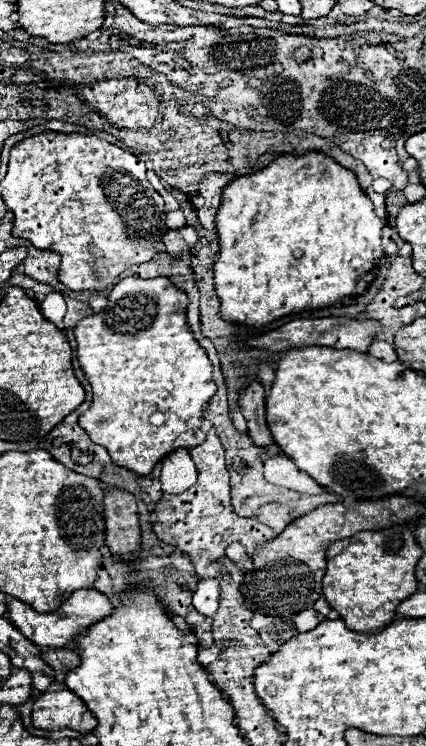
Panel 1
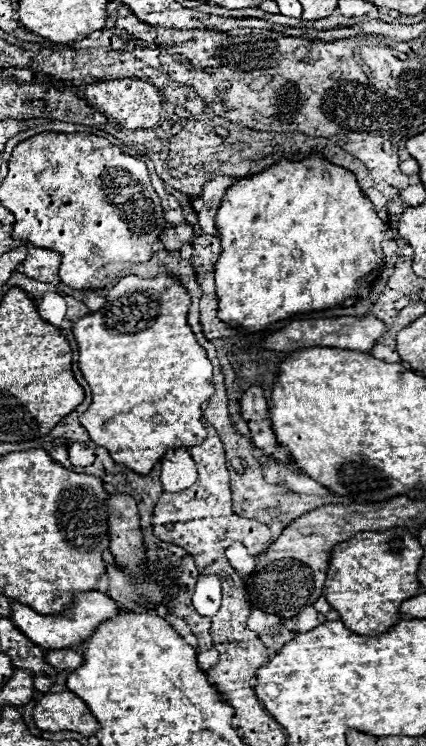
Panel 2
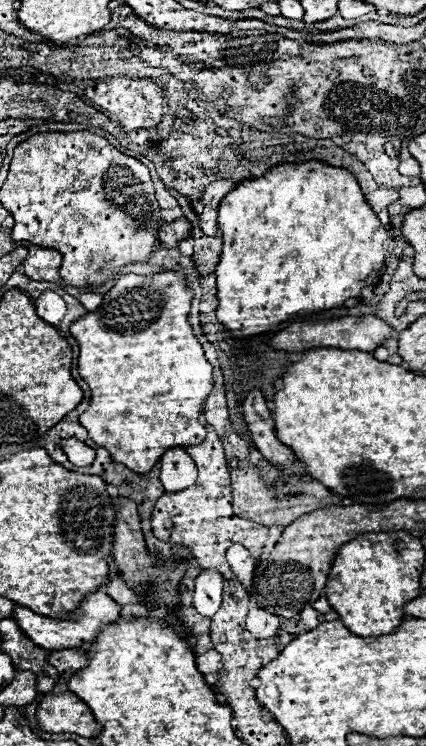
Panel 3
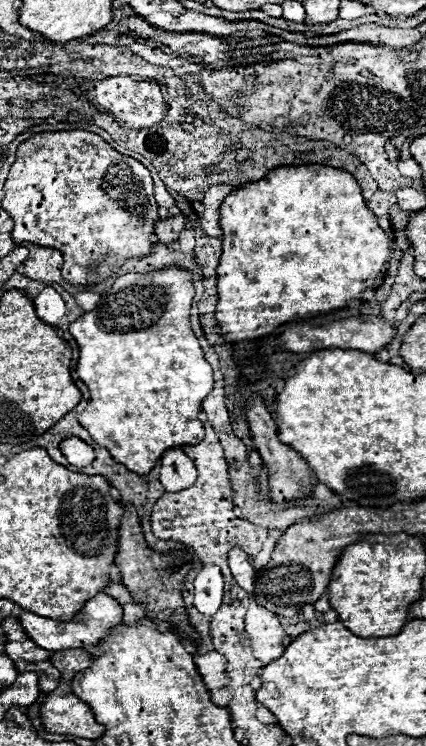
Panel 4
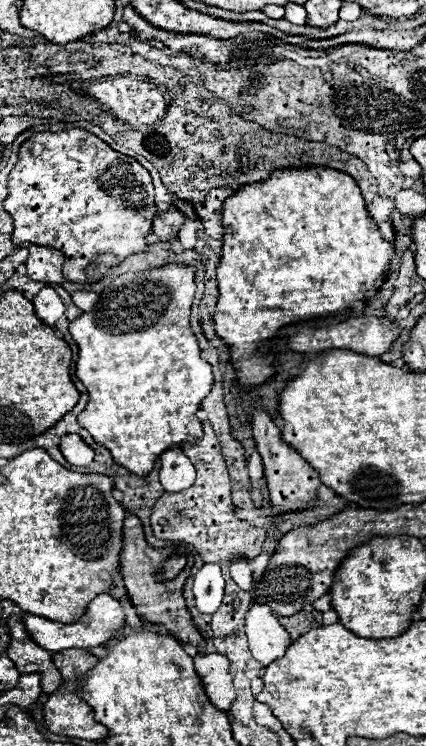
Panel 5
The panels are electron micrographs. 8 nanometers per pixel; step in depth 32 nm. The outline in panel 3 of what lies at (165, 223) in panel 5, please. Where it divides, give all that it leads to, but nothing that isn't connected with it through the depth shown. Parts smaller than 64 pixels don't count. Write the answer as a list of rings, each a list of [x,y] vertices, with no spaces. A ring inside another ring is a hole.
[[[180,218],[176,222],[166,222],[160,226],[158,232],[158,240],[166,246],[166,248],[178,248],[178,244],[188,238],[188,234],[192,232],[192,226],[188,220]]]

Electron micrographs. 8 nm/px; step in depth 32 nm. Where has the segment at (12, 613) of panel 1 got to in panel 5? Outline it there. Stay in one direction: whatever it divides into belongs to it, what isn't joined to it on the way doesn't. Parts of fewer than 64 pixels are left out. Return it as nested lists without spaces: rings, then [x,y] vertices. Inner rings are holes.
[[[100,594],[88,604],[84,616],[78,622],[62,624],[62,622],[54,622],[54,620],[48,620],[48,618],[34,616],[34,614],[24,614],[22,620],[24,620],[24,626],[26,626],[28,634],[32,636],[32,640],[40,648],[54,654],[54,652],[62,652],[62,650],[70,650],[70,648],[86,648],[88,650],[88,648],[106,644],[114,634],[118,634],[120,628],[124,628],[124,608],[112,596]]]

